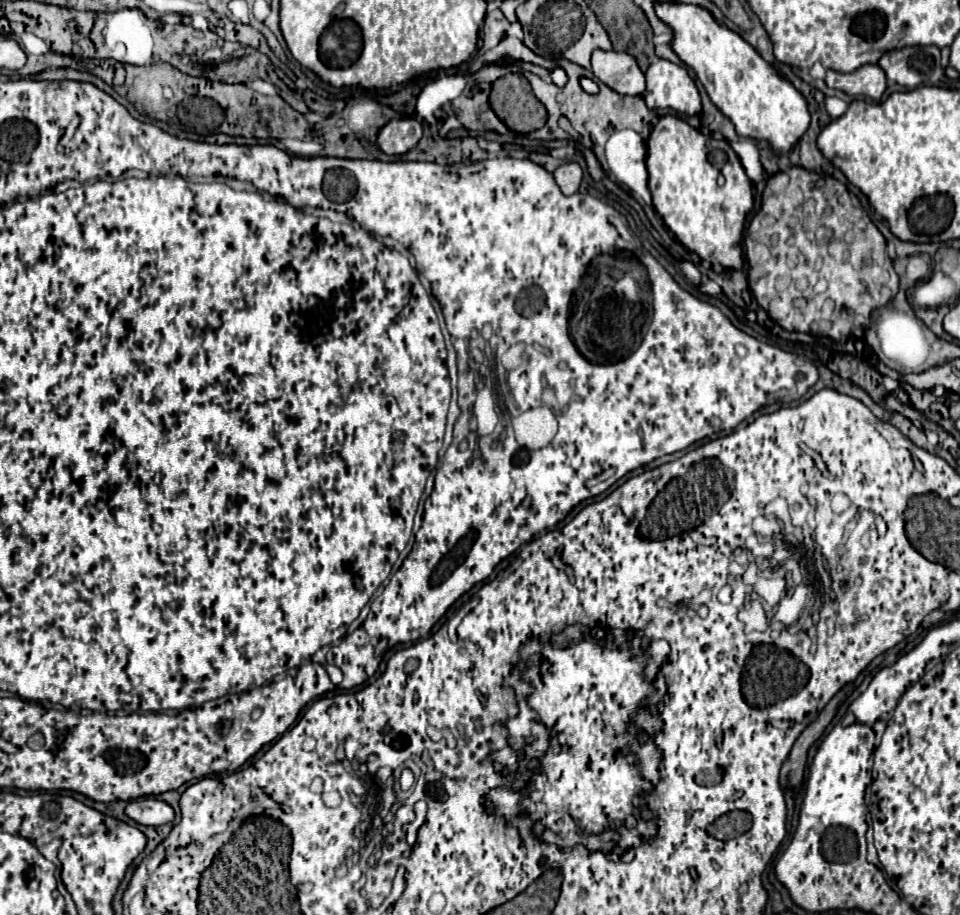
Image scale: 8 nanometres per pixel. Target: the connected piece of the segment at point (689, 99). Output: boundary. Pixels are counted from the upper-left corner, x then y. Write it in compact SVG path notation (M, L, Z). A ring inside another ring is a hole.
M656 59L646 71L646 91L642 93L652 109L674 109L678 113L700 113L700 93L686 67Z

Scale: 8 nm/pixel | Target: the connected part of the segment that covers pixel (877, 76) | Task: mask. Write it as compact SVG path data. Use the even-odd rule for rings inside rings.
M864 65L850 73L838 73L828 69L826 71L826 85L832 89L840 89L848 95L866 95L878 101L886 89L886 75L878 65Z

